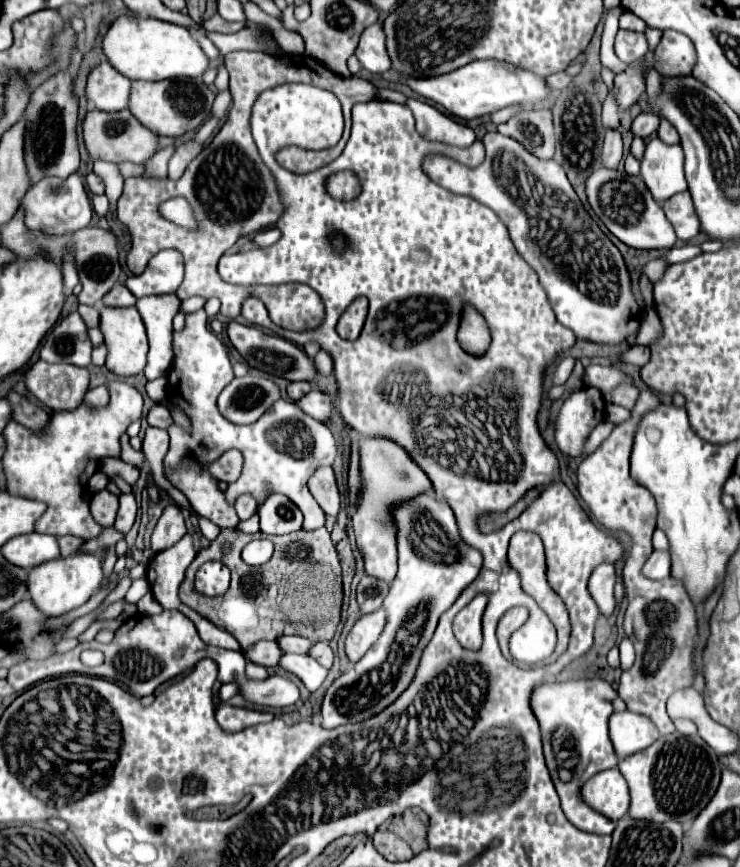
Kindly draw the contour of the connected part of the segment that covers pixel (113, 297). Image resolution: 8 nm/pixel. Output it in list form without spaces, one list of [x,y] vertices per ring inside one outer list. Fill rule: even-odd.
[[[118,283],[118,285],[104,297],[104,305],[106,305],[106,307],[134,307],[134,305],[136,305],[136,297],[134,297],[122,283]]]

